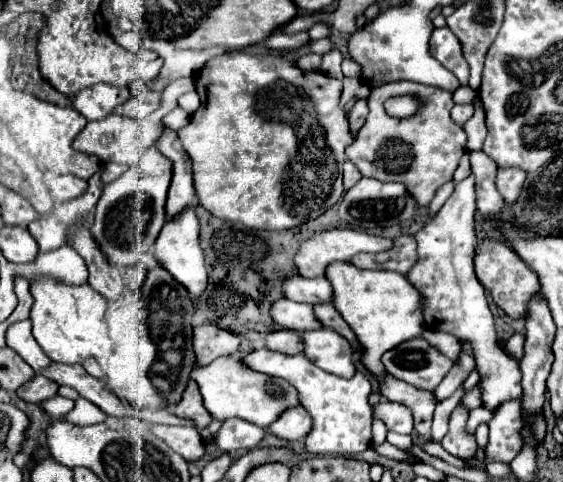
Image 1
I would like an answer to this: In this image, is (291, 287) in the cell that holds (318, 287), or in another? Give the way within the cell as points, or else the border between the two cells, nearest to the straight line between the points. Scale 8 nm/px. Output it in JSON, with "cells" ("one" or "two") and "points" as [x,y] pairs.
{"cells":"one","points":[[305,286]]}

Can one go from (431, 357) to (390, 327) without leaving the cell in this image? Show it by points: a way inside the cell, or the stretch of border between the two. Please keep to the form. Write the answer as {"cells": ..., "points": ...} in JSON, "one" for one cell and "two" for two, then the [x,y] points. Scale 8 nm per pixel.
{"cells":"two","points":[[386,373],[385,367],[381,362],[383,354],[393,350],[393,348],[407,340],[422,337]]}

